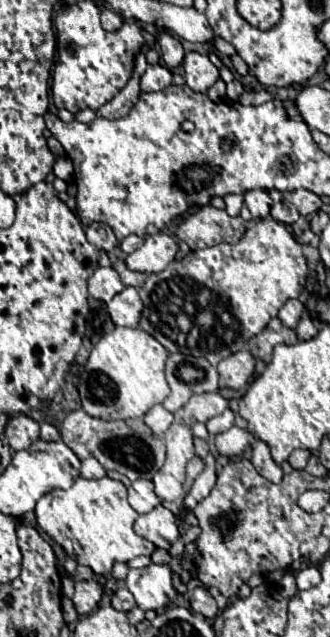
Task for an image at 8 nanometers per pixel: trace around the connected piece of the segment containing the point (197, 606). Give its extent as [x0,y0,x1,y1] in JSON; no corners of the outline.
[190,587,218,619]

